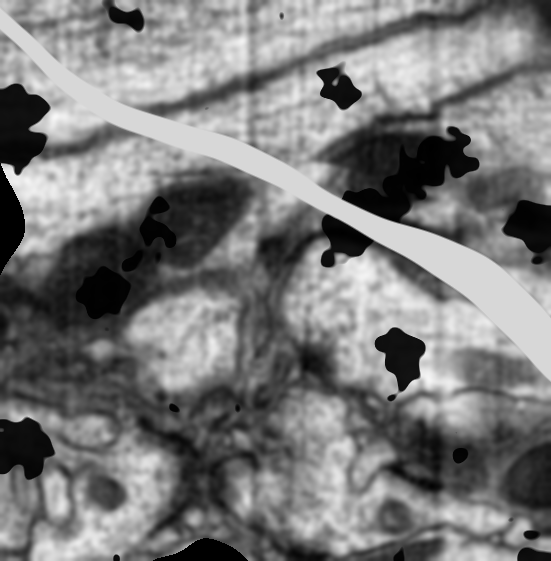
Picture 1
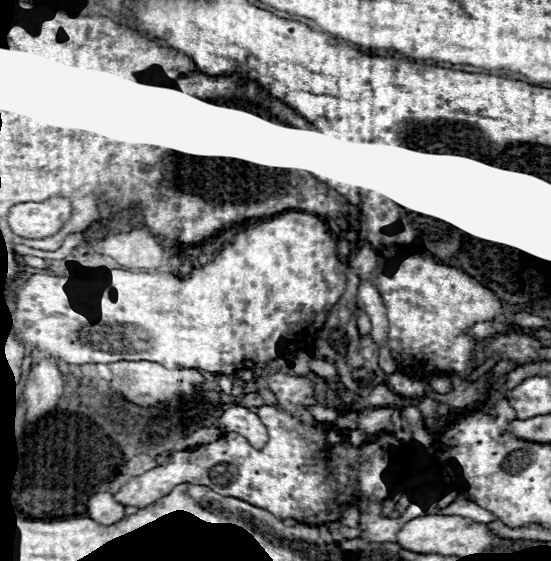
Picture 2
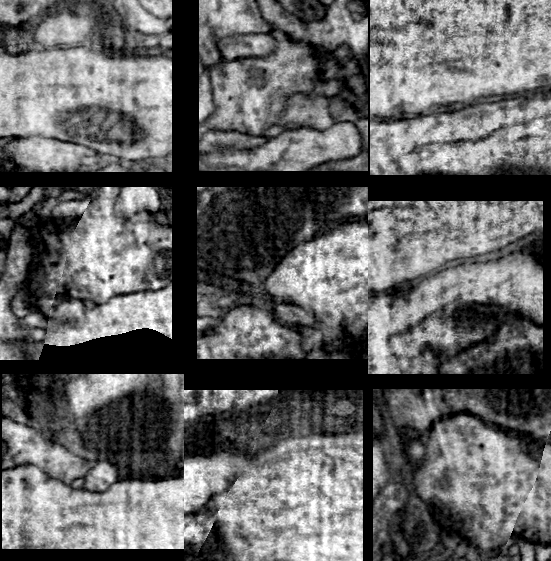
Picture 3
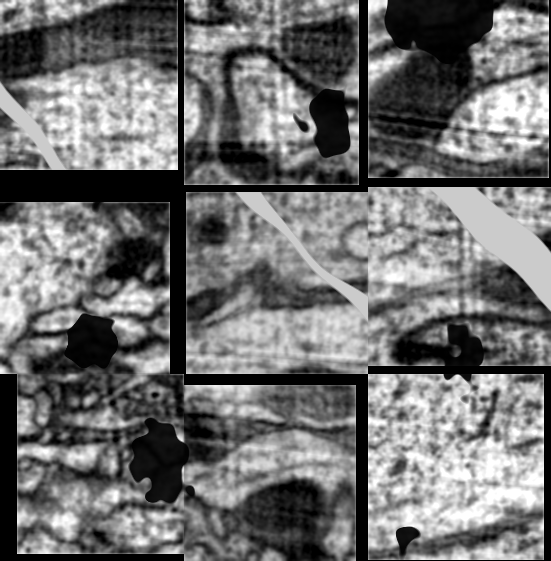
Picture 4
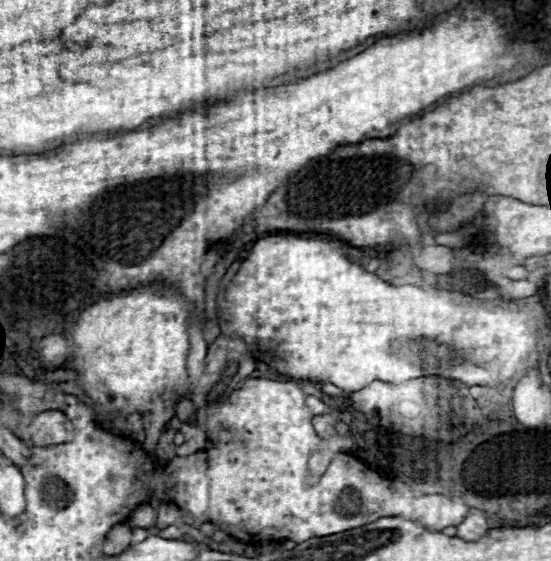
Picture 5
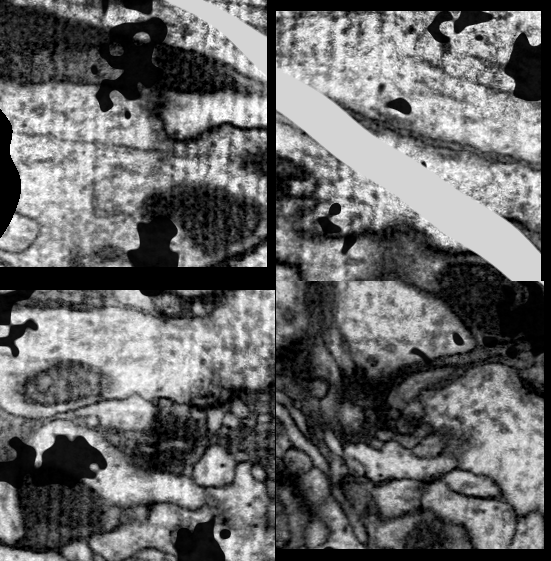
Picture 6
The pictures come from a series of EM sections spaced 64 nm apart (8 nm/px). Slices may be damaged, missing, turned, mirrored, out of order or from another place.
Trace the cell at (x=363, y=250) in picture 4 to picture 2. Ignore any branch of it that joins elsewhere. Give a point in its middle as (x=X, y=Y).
(x=35, y=221)

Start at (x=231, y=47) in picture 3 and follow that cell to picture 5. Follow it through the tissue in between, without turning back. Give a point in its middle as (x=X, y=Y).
(x=4, y=439)

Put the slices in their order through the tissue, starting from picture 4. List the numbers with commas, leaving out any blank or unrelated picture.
4, 6, 3, 2, 1, 5

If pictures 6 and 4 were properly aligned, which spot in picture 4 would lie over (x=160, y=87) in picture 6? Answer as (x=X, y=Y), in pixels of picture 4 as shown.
(x=34, y=69)

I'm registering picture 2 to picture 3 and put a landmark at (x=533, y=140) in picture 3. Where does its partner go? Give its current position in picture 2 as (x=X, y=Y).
(x=423, y=109)

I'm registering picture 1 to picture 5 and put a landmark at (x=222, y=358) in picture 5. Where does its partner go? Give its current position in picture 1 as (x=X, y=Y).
(x=272, y=362)

